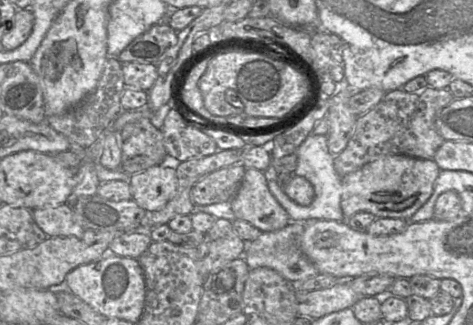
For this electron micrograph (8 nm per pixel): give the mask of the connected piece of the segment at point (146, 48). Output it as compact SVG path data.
M158 23L136 37L118 55L121 63L157 64L164 53L177 43L177 31L168 24Z

